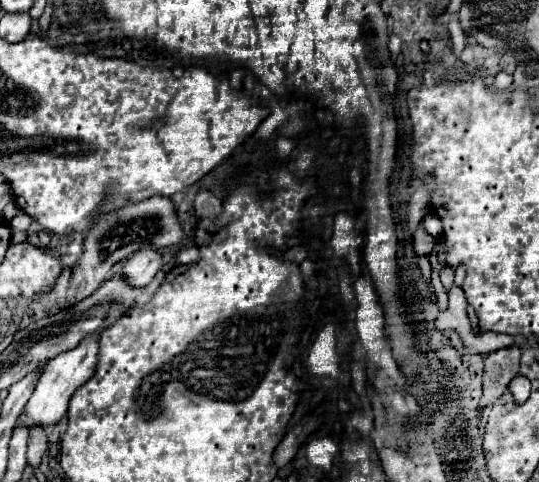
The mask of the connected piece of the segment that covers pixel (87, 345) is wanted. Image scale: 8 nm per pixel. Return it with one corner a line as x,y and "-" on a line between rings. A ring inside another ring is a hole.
87,335
75,349
65,351
53,359
49,359
45,363
45,369
41,373
41,379
27,403
27,413
25,417
29,417
31,421
41,421
43,429
53,427
65,413
69,407
69,399
71,395
85,385
87,379
91,379
91,375
97,369
97,353
99,353
99,335

